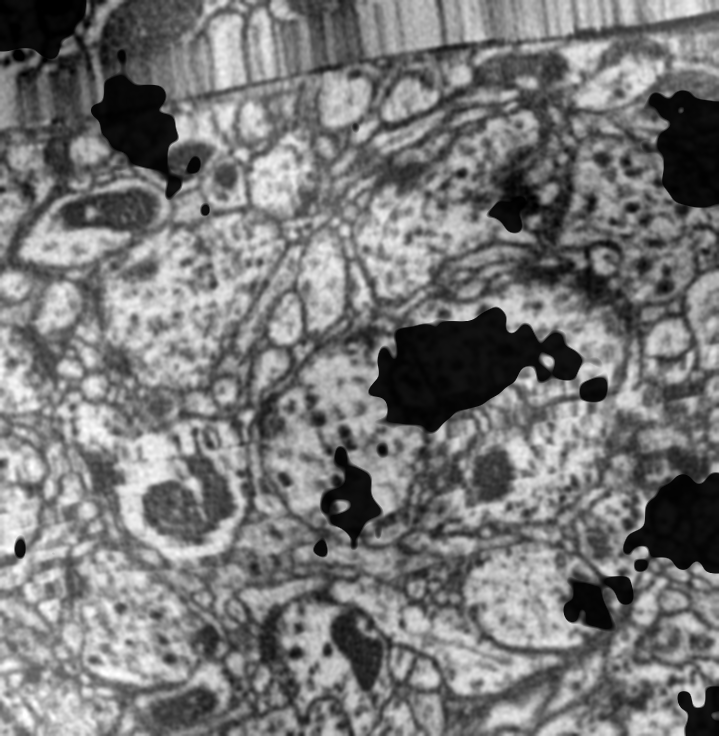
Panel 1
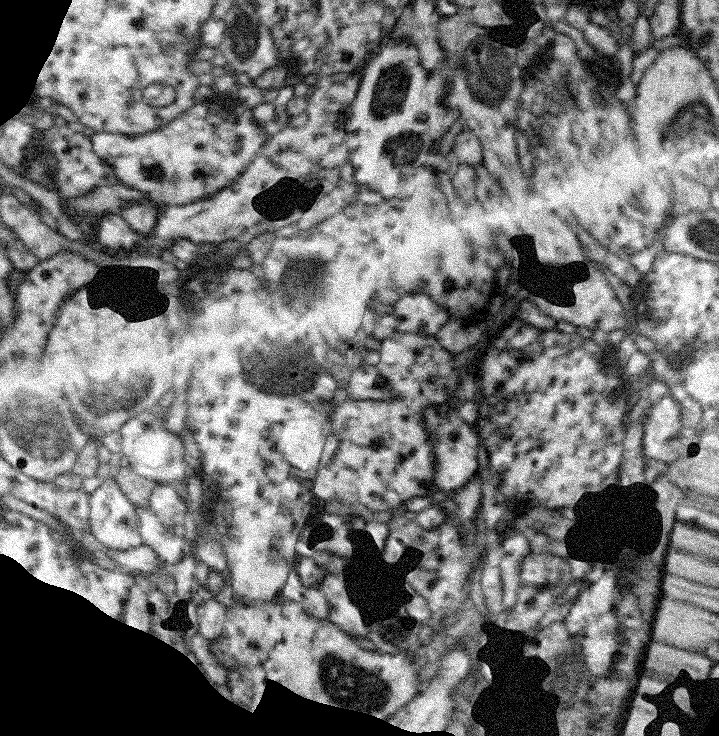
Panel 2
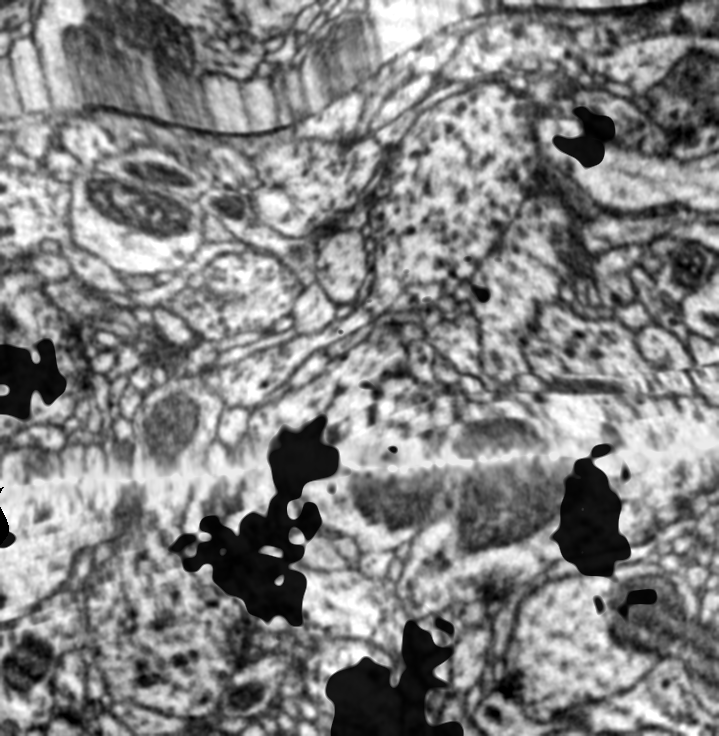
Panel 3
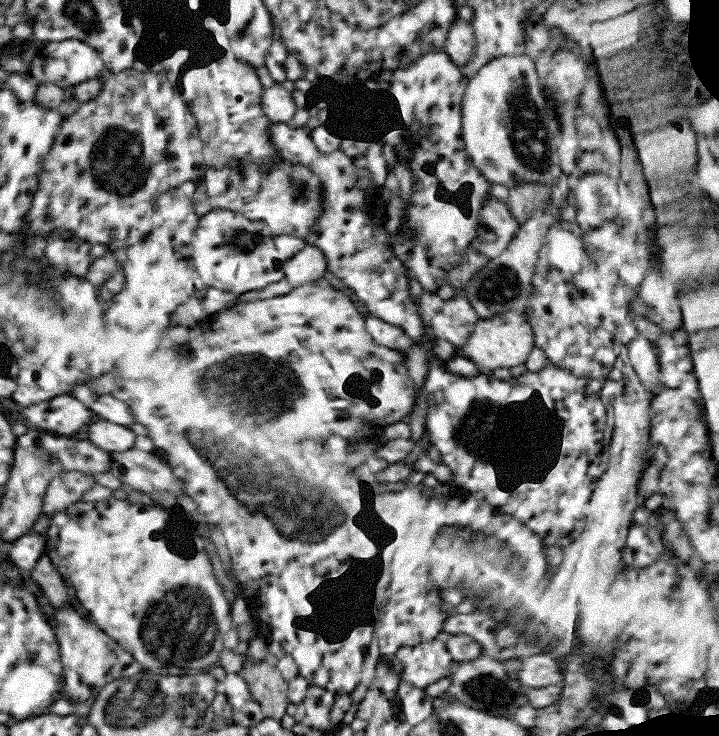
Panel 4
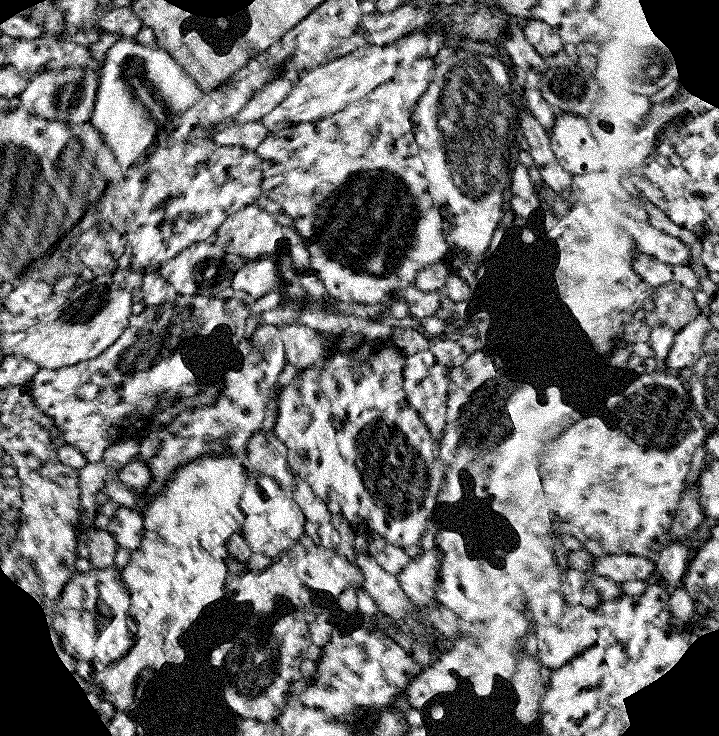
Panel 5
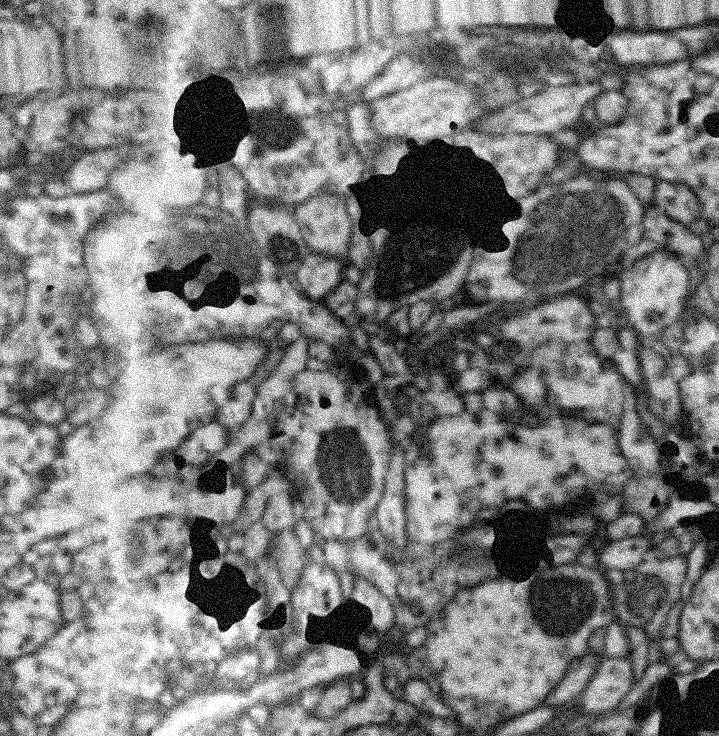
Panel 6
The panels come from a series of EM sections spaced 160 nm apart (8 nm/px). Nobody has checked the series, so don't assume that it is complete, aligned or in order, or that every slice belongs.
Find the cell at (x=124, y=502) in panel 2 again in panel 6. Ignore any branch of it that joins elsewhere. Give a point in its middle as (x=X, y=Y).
(x=626, y=554)

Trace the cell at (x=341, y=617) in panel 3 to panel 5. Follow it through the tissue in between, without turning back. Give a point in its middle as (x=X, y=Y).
(x=305, y=577)

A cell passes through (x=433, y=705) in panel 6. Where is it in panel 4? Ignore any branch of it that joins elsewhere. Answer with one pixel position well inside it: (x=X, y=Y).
(x=24, y=554)

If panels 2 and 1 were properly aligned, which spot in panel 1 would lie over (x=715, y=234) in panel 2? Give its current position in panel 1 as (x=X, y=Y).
(x=218, y=172)

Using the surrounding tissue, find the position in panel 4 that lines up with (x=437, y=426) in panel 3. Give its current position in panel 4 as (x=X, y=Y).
(x=312, y=440)

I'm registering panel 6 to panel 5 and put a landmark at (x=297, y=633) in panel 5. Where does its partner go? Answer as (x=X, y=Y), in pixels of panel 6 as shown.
(x=176, y=551)

